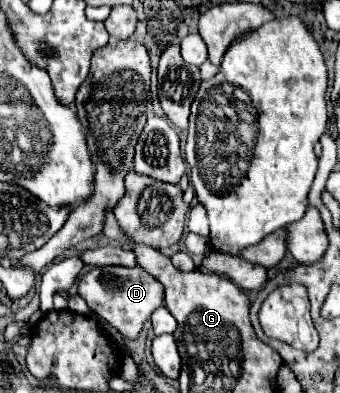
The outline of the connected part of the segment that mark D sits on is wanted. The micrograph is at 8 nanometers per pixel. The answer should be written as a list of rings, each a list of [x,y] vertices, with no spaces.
[[[95,266],[79,280],[77,294],[87,302],[91,312],[95,312],[107,324],[117,328],[123,334],[123,338],[137,338],[151,312],[163,304],[163,286],[141,266]]]

